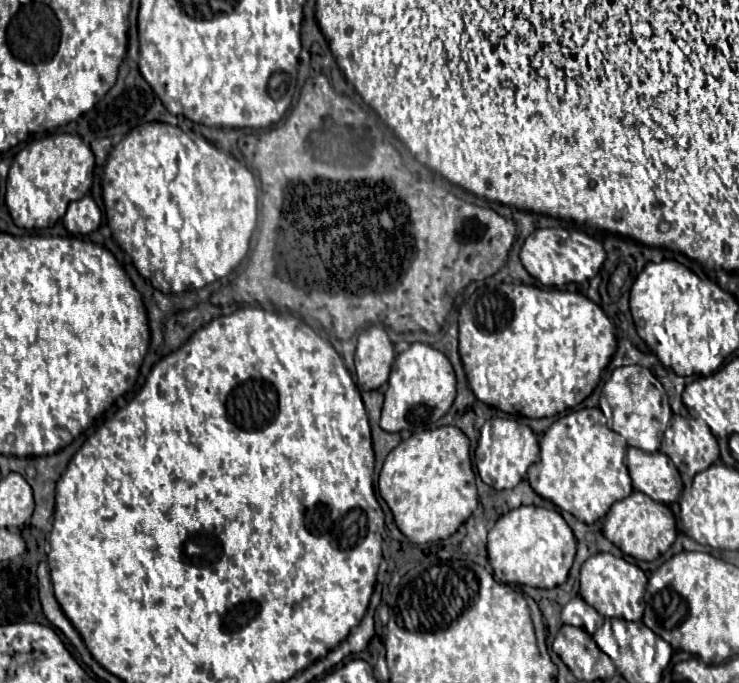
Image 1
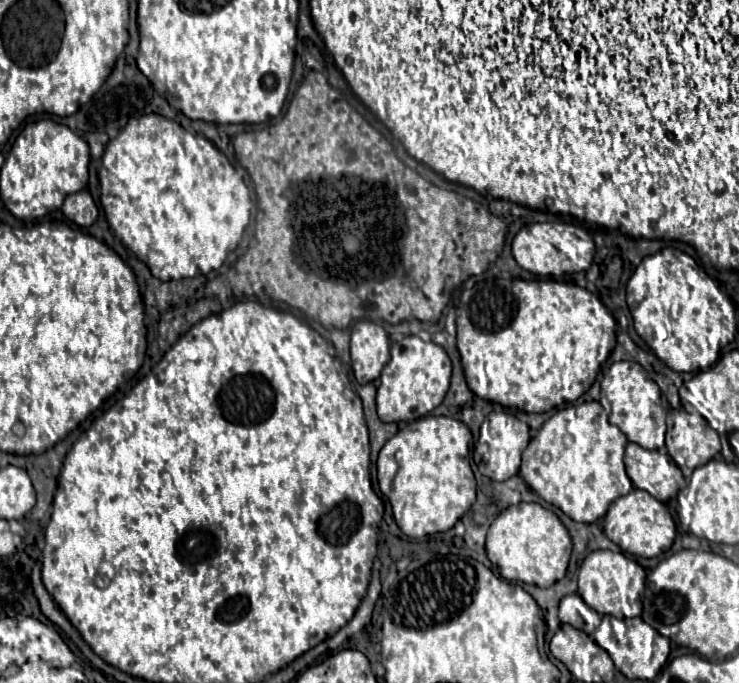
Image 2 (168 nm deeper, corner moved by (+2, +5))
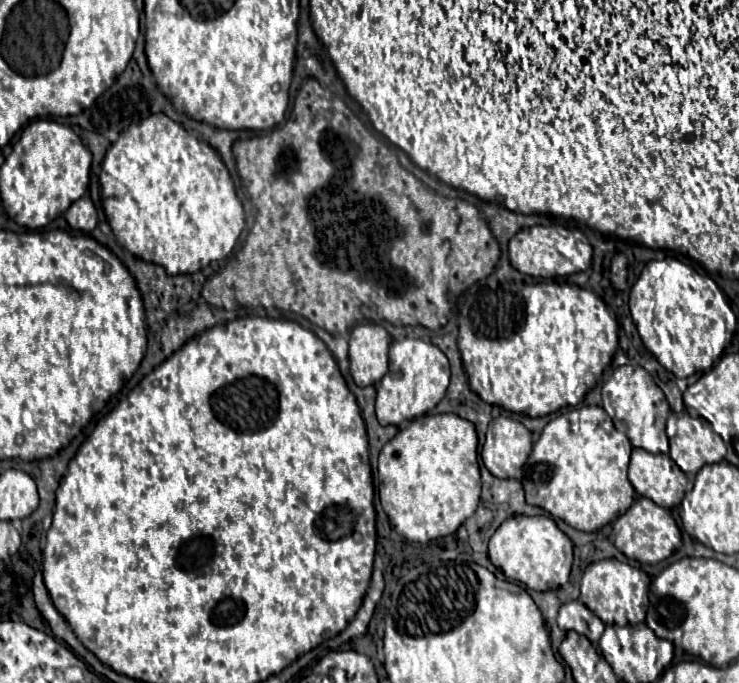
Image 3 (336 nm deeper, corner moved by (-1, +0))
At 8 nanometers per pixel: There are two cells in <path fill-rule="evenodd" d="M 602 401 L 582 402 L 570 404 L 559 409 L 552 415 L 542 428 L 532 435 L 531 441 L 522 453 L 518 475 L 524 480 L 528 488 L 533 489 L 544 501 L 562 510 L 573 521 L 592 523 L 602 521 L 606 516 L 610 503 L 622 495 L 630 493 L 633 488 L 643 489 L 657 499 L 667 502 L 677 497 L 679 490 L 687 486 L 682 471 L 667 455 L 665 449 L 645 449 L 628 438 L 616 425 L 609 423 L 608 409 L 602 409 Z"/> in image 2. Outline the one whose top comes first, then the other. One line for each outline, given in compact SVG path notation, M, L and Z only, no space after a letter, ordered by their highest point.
M590 400L557 410L532 435L518 471L528 488L581 523L602 521L610 503L633 489L623 461L628 438L609 423L608 409L604 411L602 404Z
M628 442L623 461L633 488L643 489L657 501L667 502L687 486L688 481L665 449L645 449Z

